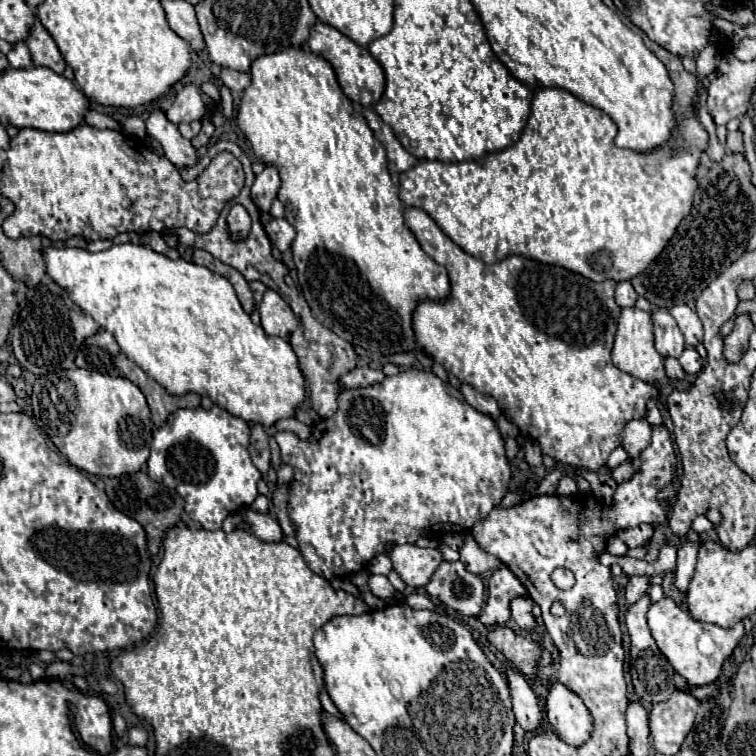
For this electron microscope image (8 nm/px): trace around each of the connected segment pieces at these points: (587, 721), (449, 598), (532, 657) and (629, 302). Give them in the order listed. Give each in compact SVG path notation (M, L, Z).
M553 681L547 695L547 721L551 729L571 745L583 745L591 735L591 713L583 701L563 683Z
M443 561L423 589L461 615L477 617L483 609L485 585L481 577L469 573L461 561Z
M495 627L489 633L489 641L511 661L511 665L527 675L537 677L537 665L539 665L539 645L535 641L529 641L521 635L515 635L509 627Z
M619 281L617 287L615 287L615 301L617 301L617 305L619 307L633 307L635 299L637 299L637 293L631 287L631 283L629 281Z

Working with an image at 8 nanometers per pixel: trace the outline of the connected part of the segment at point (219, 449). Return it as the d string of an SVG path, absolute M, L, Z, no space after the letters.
M219 405L171 413L167 423L153 435L147 473L151 479L175 489L185 499L185 513L209 531L221 529L227 515L249 507L259 495L257 481L261 479L249 457L249 425Z

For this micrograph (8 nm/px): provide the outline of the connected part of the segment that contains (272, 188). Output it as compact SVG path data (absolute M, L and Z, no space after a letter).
M265 167L263 173L255 177L255 183L251 187L251 199L261 211L269 211L273 199L279 191L279 173L275 167Z

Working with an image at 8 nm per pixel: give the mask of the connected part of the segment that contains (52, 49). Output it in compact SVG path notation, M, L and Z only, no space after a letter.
M35 17L35 25L31 29L31 33L27 35L25 39L29 51L31 51L31 57L33 57L33 63L35 65L43 65L43 67L49 67L53 69L55 73L63 73L65 69L65 61L55 45L55 41L51 39L51 35L45 31L45 27L39 23L39 19Z

